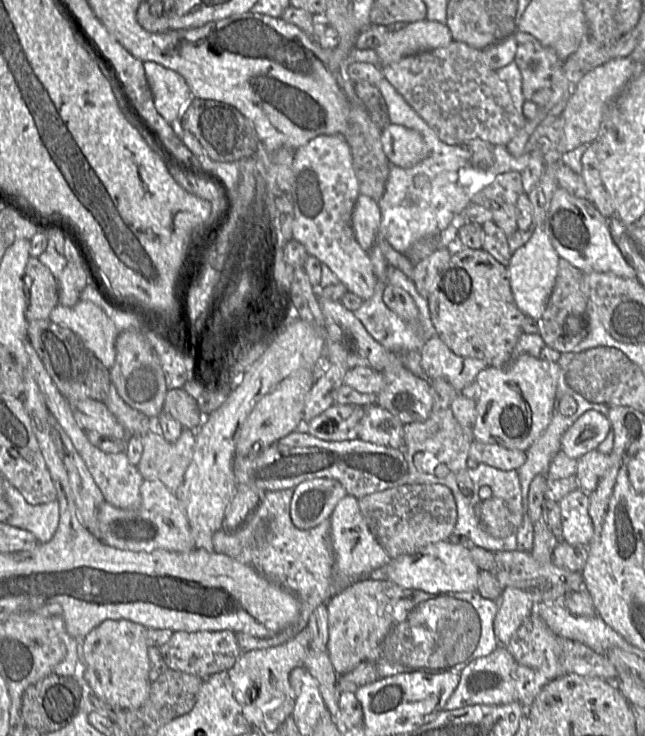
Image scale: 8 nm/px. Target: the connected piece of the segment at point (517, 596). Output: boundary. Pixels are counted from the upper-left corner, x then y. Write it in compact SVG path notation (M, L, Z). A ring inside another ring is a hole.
M506 587L498 599L493 628L499 645L507 645L514 632L536 611L537 602L527 591Z

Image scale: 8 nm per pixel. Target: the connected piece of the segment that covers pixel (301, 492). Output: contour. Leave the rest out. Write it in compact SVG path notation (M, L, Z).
M313 478L294 488L290 517L301 530L314 528L329 519L337 503L347 494L344 486L331 478Z

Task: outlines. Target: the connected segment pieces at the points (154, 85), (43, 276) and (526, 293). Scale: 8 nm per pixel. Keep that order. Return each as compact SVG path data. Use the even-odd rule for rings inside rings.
M143 62L143 67L156 110L168 123L177 124L184 107L192 98L186 81L177 72L155 62Z
M29 257L24 274L27 322L45 320L58 303L57 279L38 258Z
M545 224L535 228L531 238L512 255L507 267L511 290L518 308L525 316L539 320L555 285L560 257L553 247Z

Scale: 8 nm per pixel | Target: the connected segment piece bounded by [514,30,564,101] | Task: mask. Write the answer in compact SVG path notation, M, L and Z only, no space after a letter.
M516 30L514 35L517 41L514 62L522 75L523 96L530 101L538 90L552 87L564 62L531 34Z

